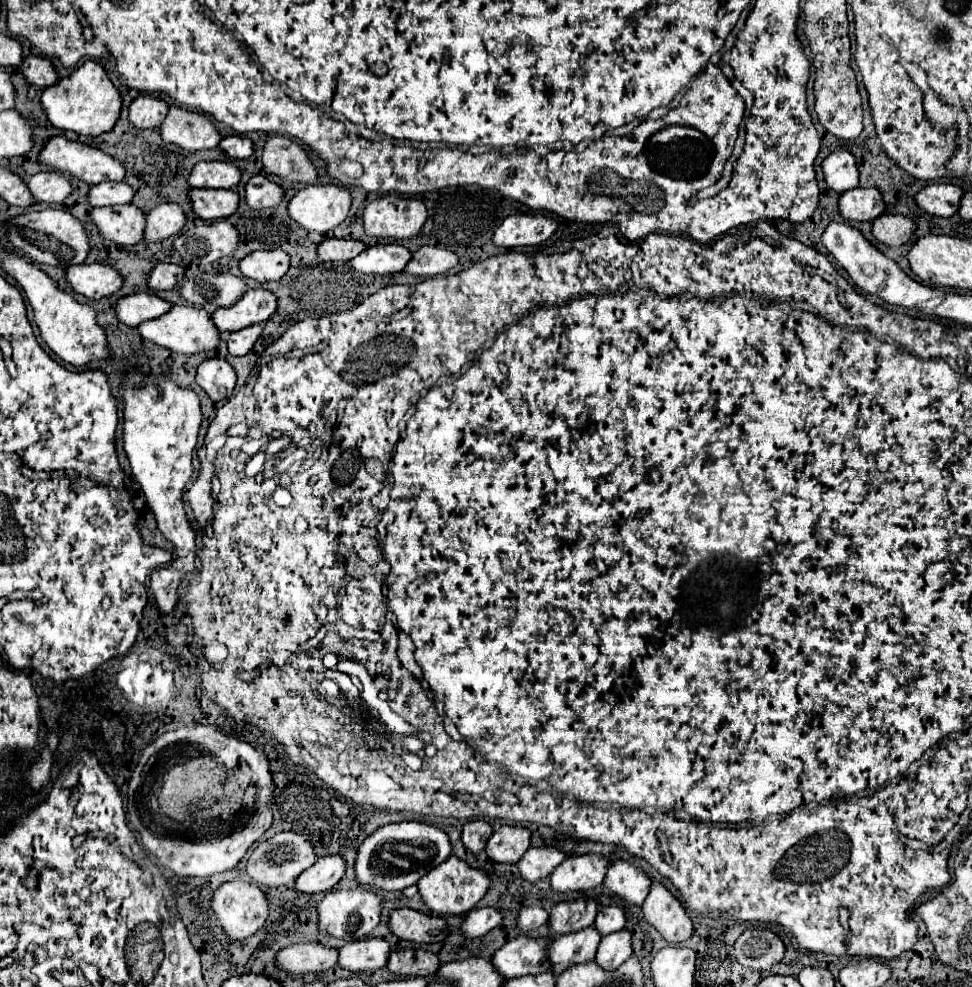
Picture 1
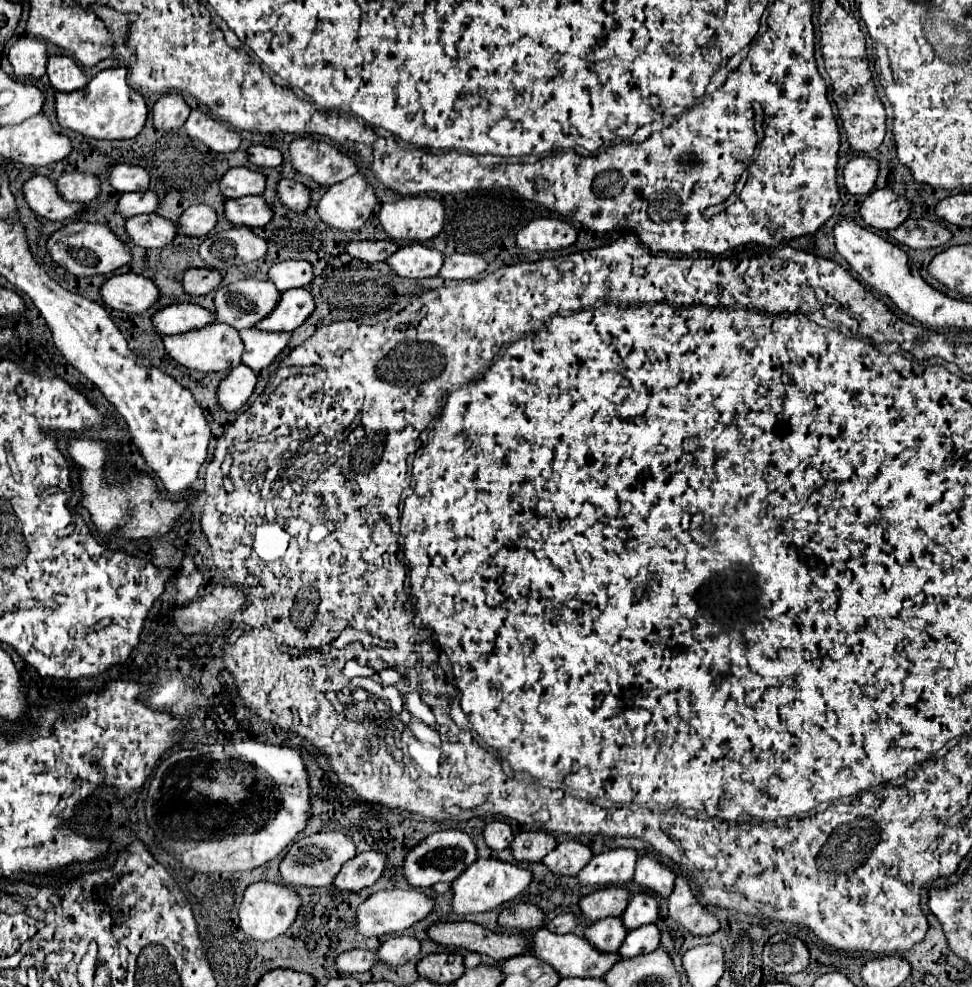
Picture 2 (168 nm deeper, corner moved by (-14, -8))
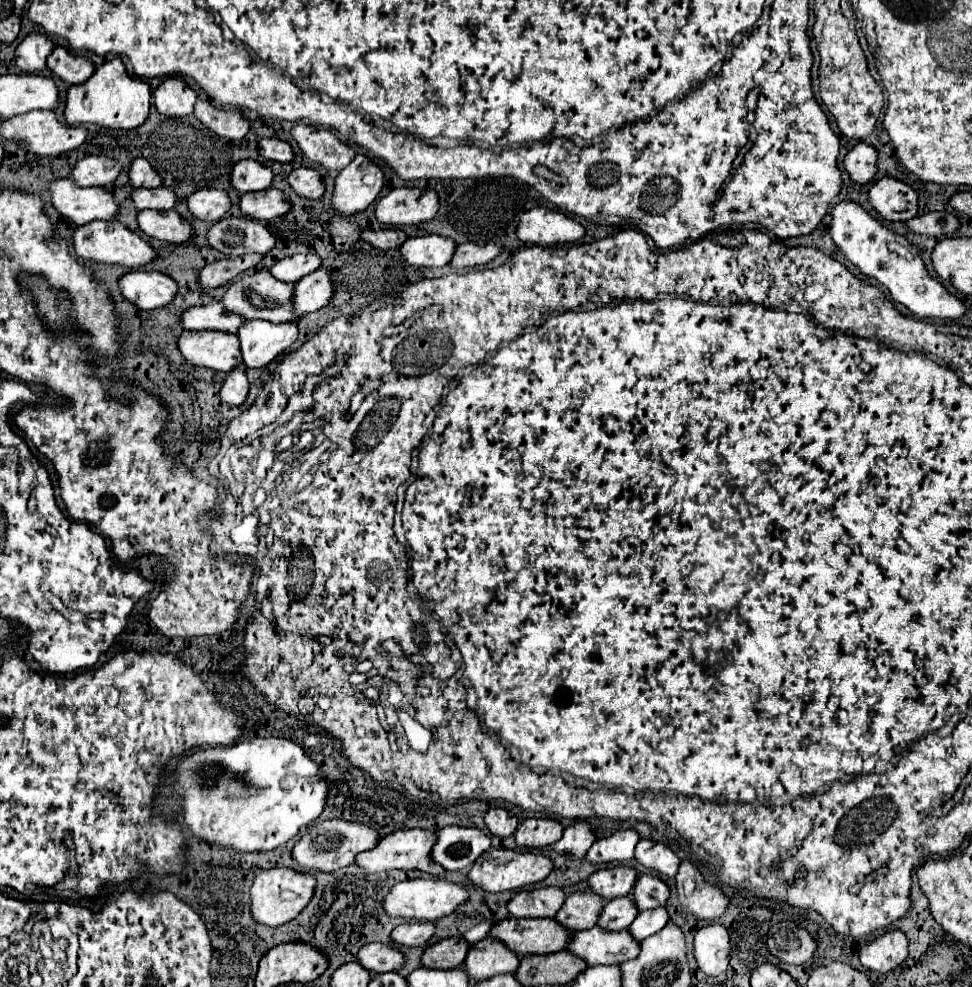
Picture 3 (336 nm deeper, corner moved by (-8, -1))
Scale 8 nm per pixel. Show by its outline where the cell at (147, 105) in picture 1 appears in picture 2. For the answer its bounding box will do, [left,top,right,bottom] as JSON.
[152,95,190,131]

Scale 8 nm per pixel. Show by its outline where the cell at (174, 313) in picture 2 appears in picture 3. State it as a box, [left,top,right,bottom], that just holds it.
[182,302,244,334]

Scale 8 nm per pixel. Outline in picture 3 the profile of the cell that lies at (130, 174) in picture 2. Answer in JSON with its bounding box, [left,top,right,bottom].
[130,158,162,188]

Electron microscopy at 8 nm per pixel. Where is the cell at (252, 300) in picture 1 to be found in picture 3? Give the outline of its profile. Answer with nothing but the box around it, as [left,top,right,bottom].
[294,270,334,316]

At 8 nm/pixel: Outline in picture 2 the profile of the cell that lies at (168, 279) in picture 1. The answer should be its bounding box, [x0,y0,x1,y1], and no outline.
[182,269,222,295]

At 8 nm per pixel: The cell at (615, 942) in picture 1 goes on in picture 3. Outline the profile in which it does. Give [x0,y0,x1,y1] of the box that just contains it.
[630,906,670,942]

